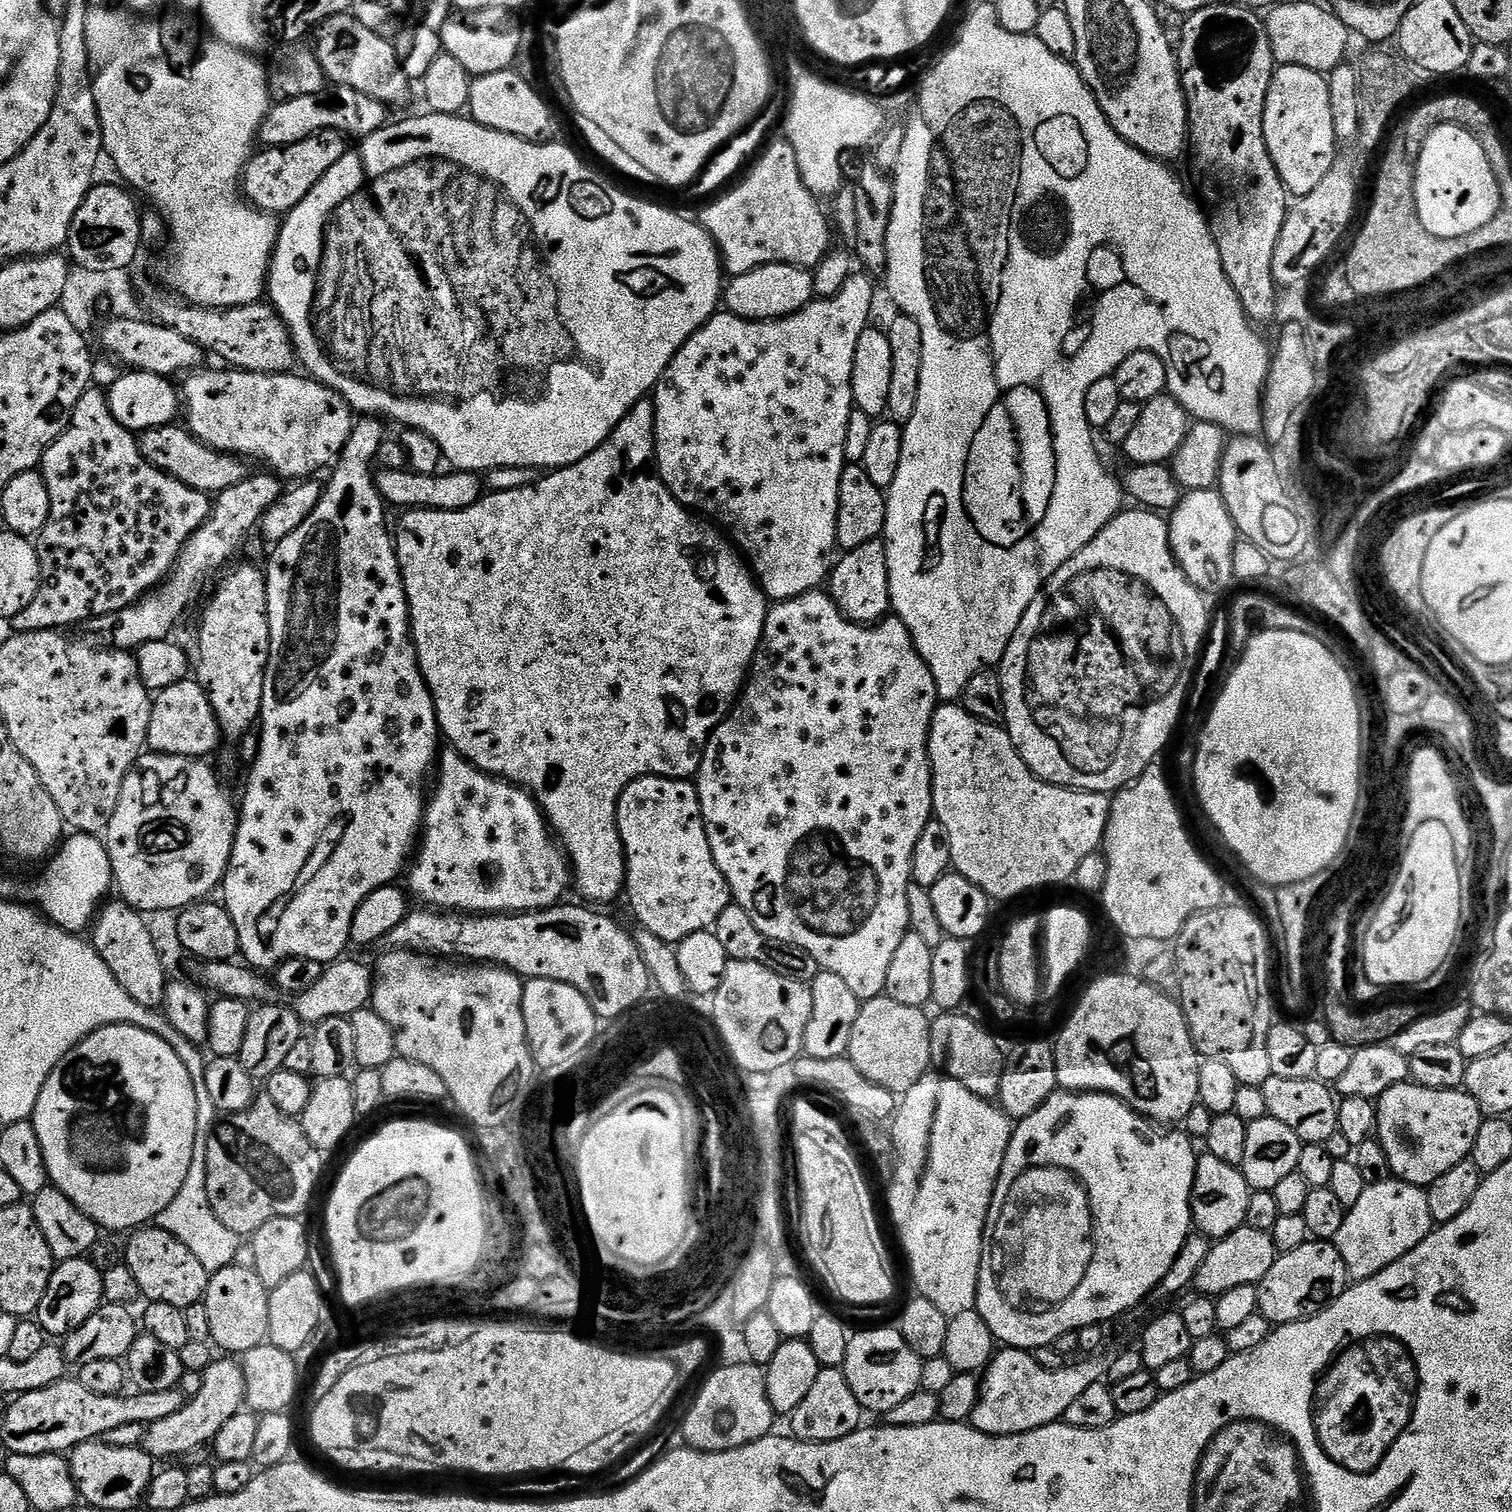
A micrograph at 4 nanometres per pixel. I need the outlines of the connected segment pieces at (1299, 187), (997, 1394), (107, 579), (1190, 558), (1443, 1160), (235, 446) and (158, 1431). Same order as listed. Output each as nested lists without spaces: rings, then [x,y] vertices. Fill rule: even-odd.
[[[1279,65],[1266,94],[1264,133],[1268,153],[1285,188],[1296,198],[1310,194],[1338,159],[1327,79],[1319,72],[1306,70],[1306,66]]]
[[[1001,1347],[982,1373],[980,1397],[970,1421],[972,1427],[991,1436],[1013,1436],[1063,1421],[1066,1409],[1087,1388],[1101,1383],[1107,1377],[1112,1356],[1104,1355],[1084,1358],[1081,1364],[1076,1364],[1073,1368],[1065,1366],[1060,1370],[1046,1370],[1035,1361],[1031,1351]]]
[[[89,386],[82,394],[82,398],[78,398],[78,406],[74,406],[67,430],[44,451],[44,457],[40,460],[38,471],[44,477],[46,490],[50,494],[50,518],[40,535],[34,540],[36,553],[40,559],[38,594],[34,598],[34,602],[30,602],[30,606],[26,606],[26,610],[22,610],[16,616],[11,617],[10,624],[12,624],[11,631],[13,633],[68,630],[71,624],[81,623],[80,625],[83,625],[96,616],[121,612],[123,608],[130,606],[135,600],[142,599],[147,592],[152,591],[160,581],[168,577],[182,546],[190,538],[190,534],[194,534],[194,530],[198,530],[198,526],[202,526],[202,522],[206,522],[212,509],[209,493],[194,490],[190,486],[178,482],[174,477],[167,476],[165,472],[158,470],[153,464],[146,462],[146,458],[140,452],[137,437],[130,429],[123,428],[110,414],[107,395],[95,386]]]
[[[1207,488],[1188,492],[1170,514],[1168,530],[1176,561],[1195,588],[1211,594],[1224,592],[1234,584],[1234,546],[1238,543],[1238,533],[1234,518],[1230,510],[1226,510],[1226,502],[1220,497],[1219,491]]]
[[[1405,1082],[1390,1086],[1375,1101],[1375,1107],[1374,1136],[1386,1154],[1389,1173],[1395,1179],[1427,1189],[1446,1170],[1471,1157],[1482,1113],[1469,1092],[1454,1088],[1430,1090],[1421,1084]]]
[[[197,370],[185,379],[188,381],[184,384],[184,392],[182,388],[182,408],[186,416],[188,412],[188,431],[206,446],[226,452],[229,456],[239,456],[248,462],[257,460],[260,466],[285,482],[303,482],[315,477],[320,474],[316,472],[322,471],[324,467],[327,469],[343,453],[352,433],[354,413],[333,388],[304,374],[292,376],[239,370],[204,371]]]
[[[220,1358],[209,1366],[202,1374],[204,1380],[196,1397],[189,1399],[178,1410],[178,1414],[170,1414],[170,1418],[162,1418],[158,1422],[147,1425],[144,1430],[143,1450],[156,1462],[172,1462],[175,1456],[187,1458],[192,1452],[199,1452],[205,1446],[211,1445],[215,1436],[226,1422],[239,1414],[245,1407],[244,1370],[235,1359]],[[164,1460],[164,1461],[160,1461]]]

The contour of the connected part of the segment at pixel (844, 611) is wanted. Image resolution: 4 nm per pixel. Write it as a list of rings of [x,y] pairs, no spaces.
[[[883,539],[865,542],[863,546],[847,549],[844,557],[837,559],[830,573],[830,595],[840,607],[840,613],[856,624],[871,626],[880,623],[889,615],[892,607],[890,598],[890,574],[886,566],[886,550]]]

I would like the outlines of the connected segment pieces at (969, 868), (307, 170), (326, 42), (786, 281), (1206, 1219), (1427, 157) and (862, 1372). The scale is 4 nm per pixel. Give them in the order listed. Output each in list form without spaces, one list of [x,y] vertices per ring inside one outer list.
[[[944,702],[937,707],[930,734],[928,735],[928,757],[932,767],[932,810],[935,819],[946,830],[946,838],[950,838],[950,858],[952,859],[952,868],[960,872],[974,886],[978,886],[993,901],[1012,900],[1015,896],[1020,896],[1023,892],[1032,892],[1035,888],[1048,888],[1051,884],[1064,884],[1073,879],[1082,866],[1082,858],[1090,858],[1097,855],[1098,849],[1104,842],[1104,831],[1108,825],[1108,815],[1112,809],[1112,801],[1103,792],[1077,792],[1074,788],[1059,788],[1057,784],[1047,784],[1045,780],[1039,780],[1022,762],[1014,742],[1010,738],[1007,727],[982,722],[961,708],[959,703]]]
[[[320,132],[294,146],[264,148],[257,151],[244,167],[242,192],[253,208],[269,214],[286,214],[294,210],[322,182],[326,170],[332,169],[350,150],[349,141],[340,132]]]
[[[351,14],[331,16],[315,29],[315,36],[320,45],[315,45],[314,51],[329,85],[358,90],[358,94],[366,94],[366,98],[382,102],[392,110],[411,98],[413,81],[406,78],[398,62],[396,45],[389,37],[374,34],[374,30],[362,26]]]
[[[771,264],[731,277],[722,293],[727,311],[743,320],[780,320],[812,303],[812,272],[789,264]]]
[[[1205,1151],[1196,1157],[1196,1173],[1192,1187],[1192,1223],[1199,1235],[1215,1242],[1245,1227],[1246,1210],[1250,1206],[1253,1190],[1237,1165],[1221,1162]]]
[[[1440,125],[1433,129],[1427,137],[1424,138],[1422,146],[1422,154],[1416,162],[1416,205],[1418,206],[1418,218],[1425,226],[1426,230],[1432,235],[1436,235],[1440,239],[1450,240],[1456,239],[1462,235],[1473,234],[1474,230],[1482,230],[1482,226],[1486,226],[1500,212],[1500,184],[1496,181],[1496,171],[1487,162],[1486,154],[1483,153],[1482,146],[1472,137],[1465,129],[1459,128],[1458,125]]]
[[[899,1327],[872,1328],[869,1332],[860,1332],[851,1337],[846,1346],[844,1359],[844,1377],[865,1413],[883,1414],[894,1410],[910,1394],[921,1391],[922,1366],[924,1361],[902,1338]]]

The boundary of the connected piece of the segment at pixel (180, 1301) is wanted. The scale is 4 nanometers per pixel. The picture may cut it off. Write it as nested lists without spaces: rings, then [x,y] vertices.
[[[155,1226],[137,1229],[131,1236],[133,1237],[128,1242],[124,1263],[133,1271],[141,1295],[147,1301],[164,1302],[182,1309],[203,1301],[209,1288],[211,1273],[208,1273],[187,1246],[168,1231]]]

